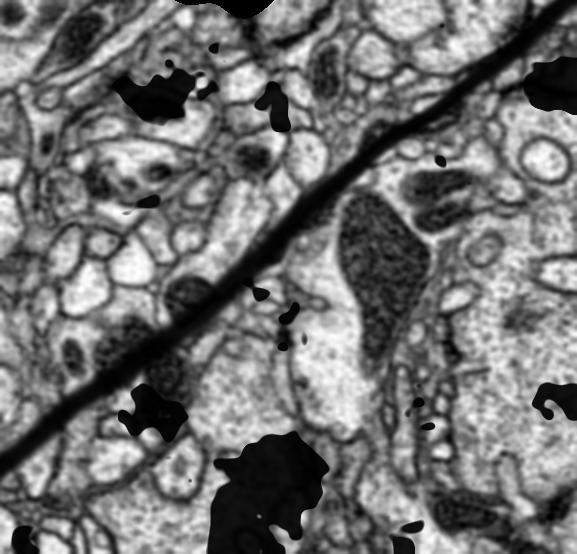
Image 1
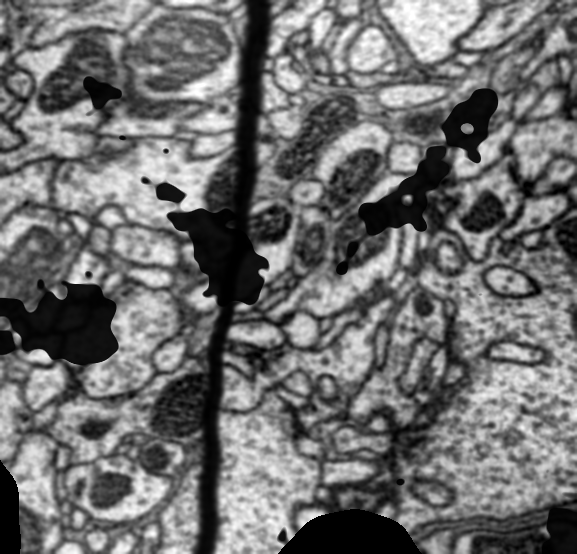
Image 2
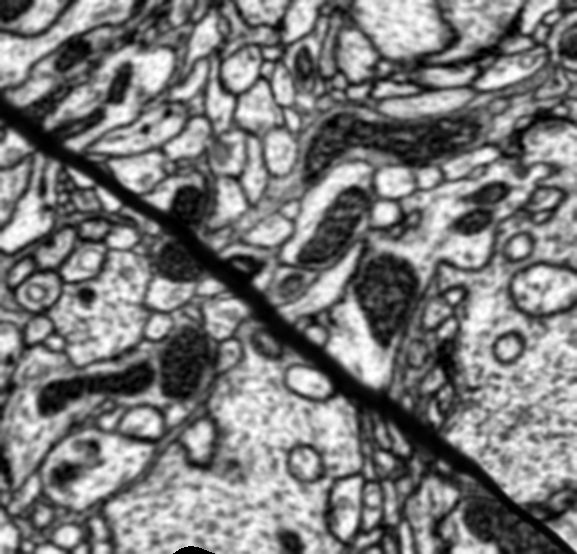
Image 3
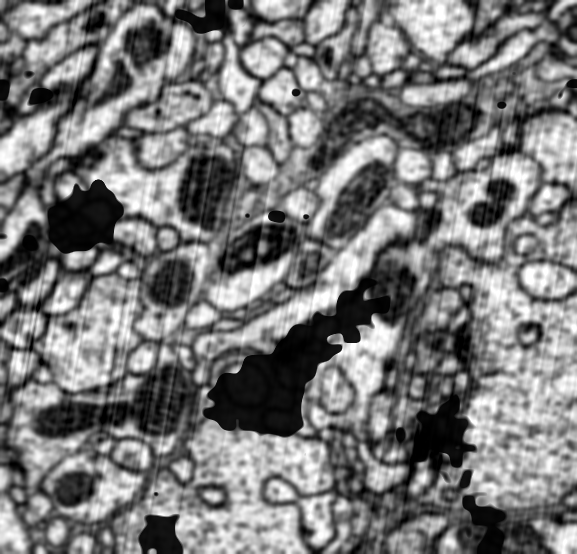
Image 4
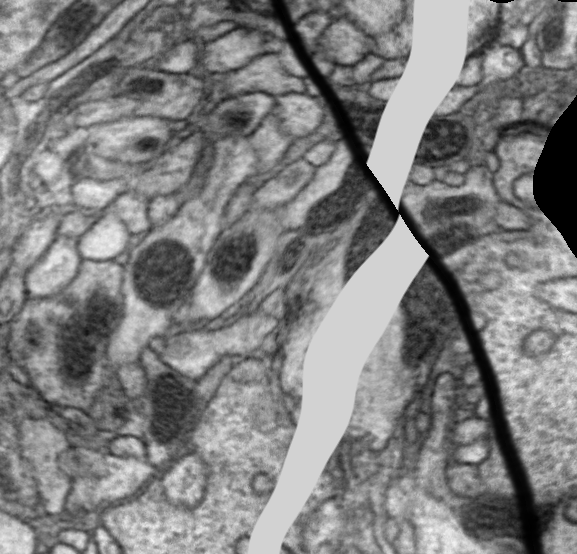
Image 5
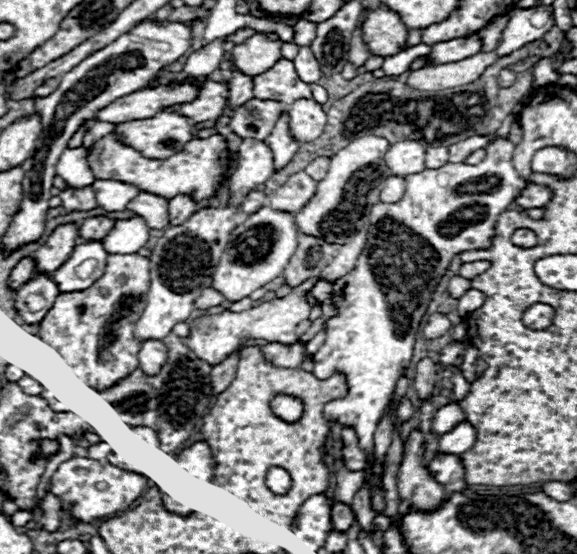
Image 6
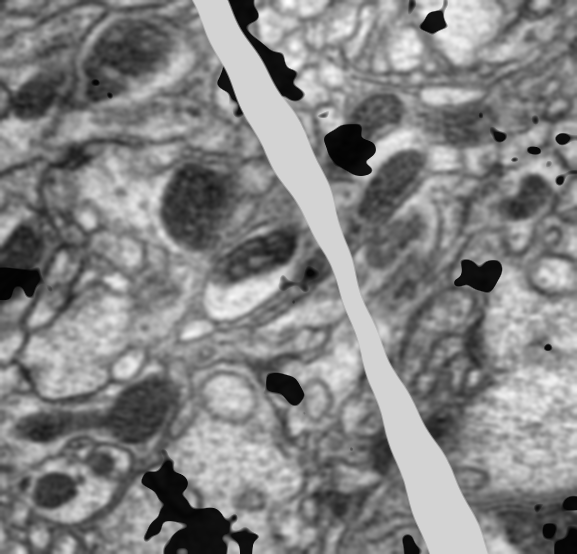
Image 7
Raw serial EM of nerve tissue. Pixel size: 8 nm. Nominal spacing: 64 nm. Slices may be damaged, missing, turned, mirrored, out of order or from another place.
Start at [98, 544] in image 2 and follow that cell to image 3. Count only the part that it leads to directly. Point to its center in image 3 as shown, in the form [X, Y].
[43, 517]

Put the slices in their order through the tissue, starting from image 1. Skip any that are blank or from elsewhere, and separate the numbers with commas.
1, 5, 6, 3, 4, 7, 2

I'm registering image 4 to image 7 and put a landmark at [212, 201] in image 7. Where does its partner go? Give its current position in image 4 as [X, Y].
[225, 183]

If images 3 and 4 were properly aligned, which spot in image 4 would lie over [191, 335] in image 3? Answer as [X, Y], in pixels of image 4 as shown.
[175, 375]

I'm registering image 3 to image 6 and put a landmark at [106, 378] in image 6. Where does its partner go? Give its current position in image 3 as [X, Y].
[112, 356]

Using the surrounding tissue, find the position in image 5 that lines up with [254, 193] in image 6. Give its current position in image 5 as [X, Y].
[243, 188]

